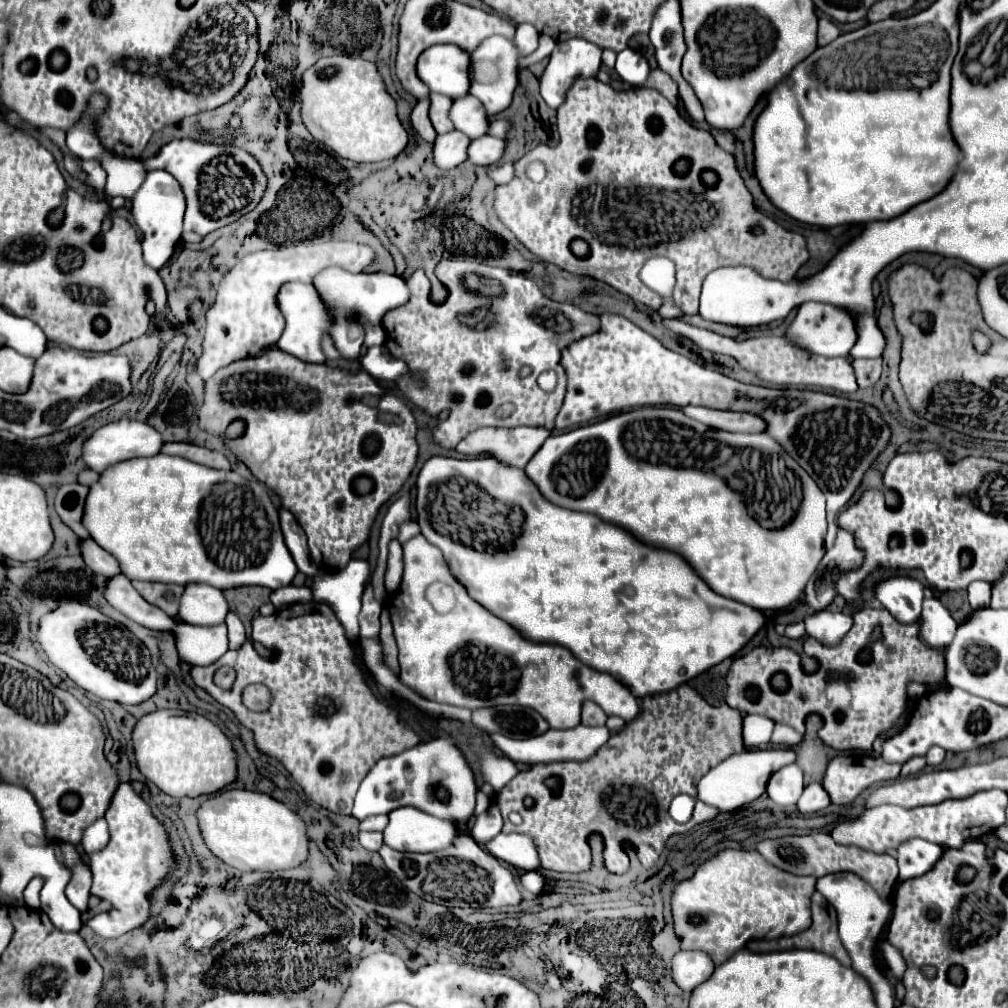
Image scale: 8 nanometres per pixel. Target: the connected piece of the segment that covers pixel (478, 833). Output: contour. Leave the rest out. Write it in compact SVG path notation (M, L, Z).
M491 801L489 809L485 813L481 813L471 829L471 837L483 845L485 841L493 839L503 827L503 819L501 819L501 813L499 813L499 805L495 801Z

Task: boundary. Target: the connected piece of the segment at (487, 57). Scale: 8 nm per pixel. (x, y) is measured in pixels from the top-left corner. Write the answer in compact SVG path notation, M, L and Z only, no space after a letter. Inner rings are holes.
M520 24L516 29L518 32L518 46L501 35L493 35L489 39L485 39L473 53L471 53L471 89L469 93L475 95L479 101L483 101L485 109L489 115L497 115L501 111L505 111L511 101L513 101L513 91L519 83L519 58L527 56L533 51L527 51L524 47L524 38L528 35L528 30L535 29L526 24Z

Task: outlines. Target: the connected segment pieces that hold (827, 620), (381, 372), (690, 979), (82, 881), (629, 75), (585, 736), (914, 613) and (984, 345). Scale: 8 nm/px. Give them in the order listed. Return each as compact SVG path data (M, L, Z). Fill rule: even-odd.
M817 611L817 613L811 613L805 617L807 635L827 647L839 645L839 641L847 635L851 625L853 625L853 619L843 613Z
M385 345L369 347L365 357L361 357L361 365L371 377L375 377L379 381L397 383L403 375L411 375L411 369L407 367L407 363L391 357Z
M679 951L671 961L673 979L683 991L693 991L697 985L707 981L713 969L711 955L703 951Z
M81 863L73 867L73 879L67 885L67 899L83 913L87 911L87 901L89 901L89 889L91 889L91 869Z
M627 47L617 55L615 71L619 73L619 77L623 81L627 81L631 85L641 85L641 83L647 81L649 65L647 65L647 59L641 53Z
M577 725L573 729L565 729L565 731L557 731L557 729L549 729L547 733L539 735L539 737L529 737L529 739L511 739L505 737L501 733L491 735L493 743L497 749L503 751L505 757L509 757L511 761L521 761L521 763L551 763L551 761L587 761L589 757L593 757L611 737L607 727L585 727L585 725Z
M893 575L879 585L875 585L875 597L883 603L885 609L901 623L913 623L921 617L923 603L923 583L913 577Z
M975 329L973 331L973 345L975 345L975 349L979 349L979 353L987 353L987 349L991 347L991 339L983 331Z

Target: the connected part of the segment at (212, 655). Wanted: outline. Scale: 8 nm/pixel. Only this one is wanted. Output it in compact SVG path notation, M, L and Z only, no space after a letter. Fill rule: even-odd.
M179 623L175 627L179 657L191 665L211 665L227 651L227 627L195 627Z

